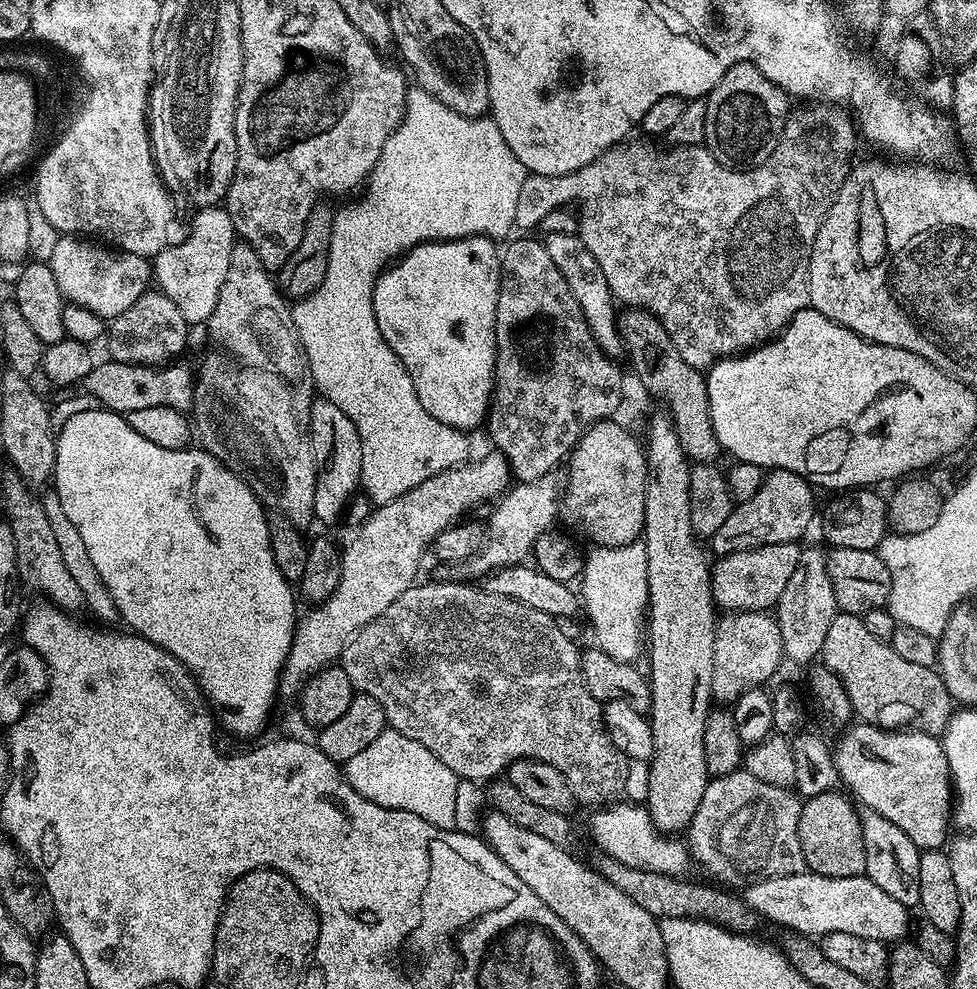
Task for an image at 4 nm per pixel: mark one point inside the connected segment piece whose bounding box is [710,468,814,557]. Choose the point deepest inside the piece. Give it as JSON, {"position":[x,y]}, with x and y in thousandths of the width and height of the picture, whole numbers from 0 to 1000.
{"position":[800,513]}

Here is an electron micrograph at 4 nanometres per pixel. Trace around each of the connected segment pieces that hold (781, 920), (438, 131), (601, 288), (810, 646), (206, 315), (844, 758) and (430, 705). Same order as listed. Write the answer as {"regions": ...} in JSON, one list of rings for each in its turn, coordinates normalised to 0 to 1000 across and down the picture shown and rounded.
{"regions":[[[[814,882],[803,886],[783,886],[771,890],[760,899],[759,909],[775,927],[791,930],[811,944],[842,948],[845,944],[874,944],[902,952],[921,952],[929,942],[929,917],[895,896],[883,886],[842,886],[836,882]]],[[[429,87],[419,88],[416,95],[414,119],[403,131],[403,135],[399,135],[395,148],[391,148],[391,156],[387,160],[383,172],[377,177],[371,193],[367,195],[367,198],[369,197],[368,203],[365,206],[358,207],[357,210],[350,211],[349,214],[345,213],[340,219],[338,265],[334,269],[334,281],[330,281],[325,293],[321,293],[316,299],[311,300],[309,303],[304,303],[298,308],[299,329],[303,332],[304,338],[307,339],[307,348],[311,351],[311,357],[315,359],[316,368],[319,369],[319,383],[322,391],[327,395],[329,392],[332,395],[329,396],[331,403],[342,406],[342,411],[346,411],[346,415],[350,415],[358,423],[358,427],[362,427],[362,431],[366,435],[366,443],[371,447],[371,479],[368,480],[368,487],[371,497],[374,497],[382,506],[382,511],[388,512],[399,508],[403,504],[416,499],[421,494],[418,485],[414,485],[416,494],[409,491],[409,481],[407,481],[409,461],[426,461],[426,453],[434,453],[434,421],[436,419],[436,415],[432,415],[432,406],[428,406],[428,398],[424,394],[424,386],[420,382],[420,378],[416,378],[411,366],[403,358],[403,354],[399,354],[399,350],[393,345],[391,338],[387,334],[387,326],[383,322],[383,309],[381,308],[381,290],[385,288],[385,280],[393,274],[396,268],[412,259],[417,252],[429,247],[439,247],[442,243],[468,243],[478,239],[513,241],[512,239],[518,238],[520,234],[525,234],[528,224],[526,207],[530,204],[530,192],[534,192],[534,184],[537,177],[534,164],[530,164],[530,160],[526,160],[526,152],[522,152],[522,148],[518,148],[518,140],[514,140],[514,131],[510,131],[510,127],[503,119],[474,117],[465,111],[461,111],[461,107],[448,103],[448,99],[440,96],[435,89]]],[[[560,237],[556,240],[555,246],[559,257],[563,257],[563,262],[567,264],[567,269],[571,269],[571,277],[579,281],[579,289],[583,289],[583,297],[588,305],[592,305],[604,330],[604,338],[610,343],[612,350],[621,360],[634,361],[639,356],[639,344],[635,340],[633,304],[626,298],[620,285],[620,277],[616,277],[616,269],[612,269],[608,257],[600,253],[600,249],[590,237]]],[[[820,553],[817,572],[813,572],[813,580],[809,580],[809,588],[805,588],[805,597],[800,597],[800,605],[792,616],[803,664],[815,671],[830,672],[830,667],[839,663],[845,637],[850,637],[850,629],[857,618],[844,555]]],[[[232,209],[207,210],[200,216],[192,240],[181,247],[173,246],[158,261],[159,290],[186,313],[186,322],[193,330],[208,329],[217,321],[227,285],[231,285],[231,273],[235,273],[235,253],[244,245]]],[[[883,730],[873,731],[868,738],[869,740],[861,746],[860,753],[857,756],[855,753],[854,756],[856,781],[860,784],[860,793],[880,813],[890,815],[890,819],[899,819],[903,827],[911,827],[911,831],[915,831],[919,839],[925,840],[927,847],[931,847],[931,851],[936,851],[938,857],[965,858],[971,848],[970,833],[972,837],[972,830],[976,825],[974,784],[968,770],[965,751],[952,740],[900,736],[898,732]]],[[[427,588],[417,595],[390,623],[383,625],[373,636],[365,639],[357,647],[352,658],[346,664],[347,674],[354,677],[361,697],[364,700],[379,702],[379,706],[387,706],[391,718],[397,727],[396,735],[407,742],[416,742],[416,746],[424,746],[424,750],[432,750],[440,762],[444,762],[472,790],[495,789],[503,791],[519,778],[525,768],[550,768],[563,770],[567,779],[572,779],[575,787],[583,791],[583,799],[591,810],[605,815],[618,815],[629,810],[639,800],[639,784],[643,778],[643,769],[639,767],[624,750],[618,739],[618,718],[615,709],[609,708],[600,698],[600,690],[594,680],[595,656],[573,636],[574,628],[567,623],[555,621],[555,617],[547,617],[547,613],[538,613],[529,607],[523,607],[510,601],[496,599],[494,594],[482,595],[479,590],[433,590]]]]}

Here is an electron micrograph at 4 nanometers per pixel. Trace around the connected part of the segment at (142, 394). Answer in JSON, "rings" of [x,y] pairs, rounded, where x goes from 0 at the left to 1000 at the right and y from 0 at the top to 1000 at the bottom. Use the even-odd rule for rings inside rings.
{"rings":[[[107,363],[107,368],[99,367],[90,379],[89,387],[94,388],[103,410],[113,417],[130,419],[137,415],[150,415],[153,411],[174,411],[178,415],[191,418],[197,411],[199,376],[184,366],[173,366],[167,370],[150,368],[126,368],[120,364]]]}

